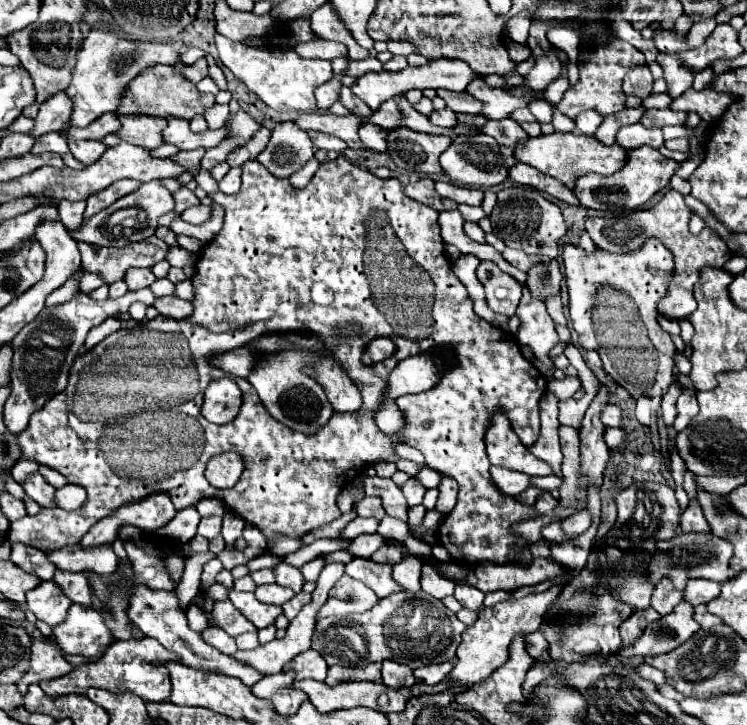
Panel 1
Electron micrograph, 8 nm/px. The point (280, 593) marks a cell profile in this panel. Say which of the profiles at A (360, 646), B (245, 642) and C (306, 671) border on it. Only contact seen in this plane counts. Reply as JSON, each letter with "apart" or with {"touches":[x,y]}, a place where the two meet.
{"A":"apart","B":"apart","C":"apart"}

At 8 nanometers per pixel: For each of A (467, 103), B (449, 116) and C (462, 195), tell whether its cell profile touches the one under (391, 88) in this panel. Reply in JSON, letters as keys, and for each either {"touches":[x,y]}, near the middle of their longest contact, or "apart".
{"A":{"touches":[450,89]},"B":"apart","C":"apart"}

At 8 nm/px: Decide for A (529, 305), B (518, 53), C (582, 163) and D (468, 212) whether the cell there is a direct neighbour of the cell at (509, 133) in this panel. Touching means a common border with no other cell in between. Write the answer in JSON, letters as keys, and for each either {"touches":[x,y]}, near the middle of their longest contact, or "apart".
{"A":"apart","B":"apart","C":{"touches":[519,141]},"D":"apart"}

